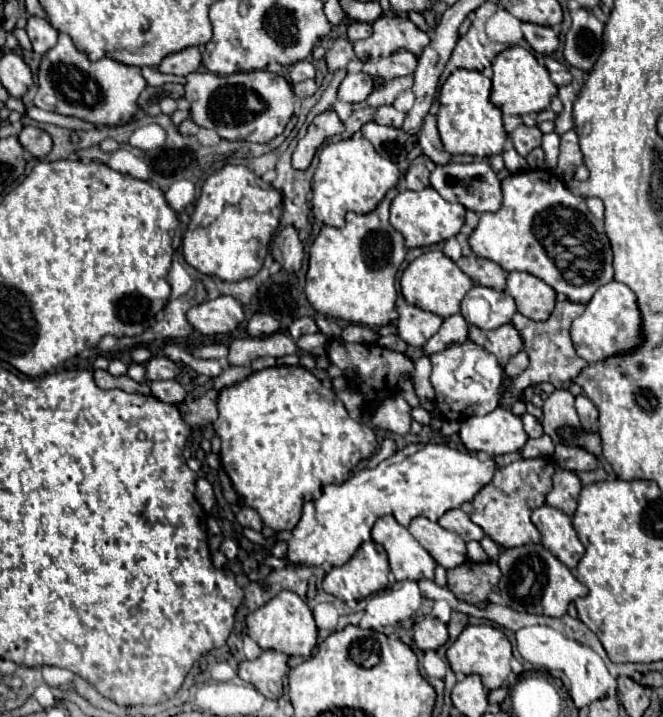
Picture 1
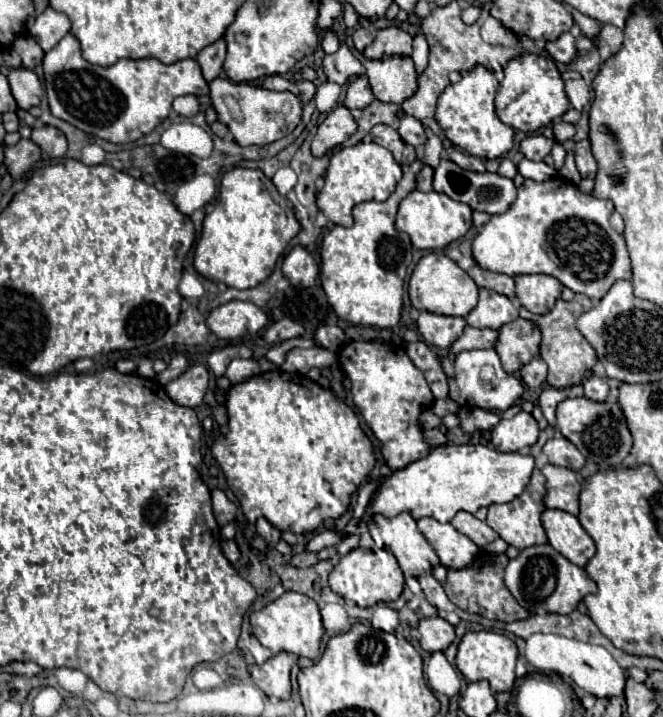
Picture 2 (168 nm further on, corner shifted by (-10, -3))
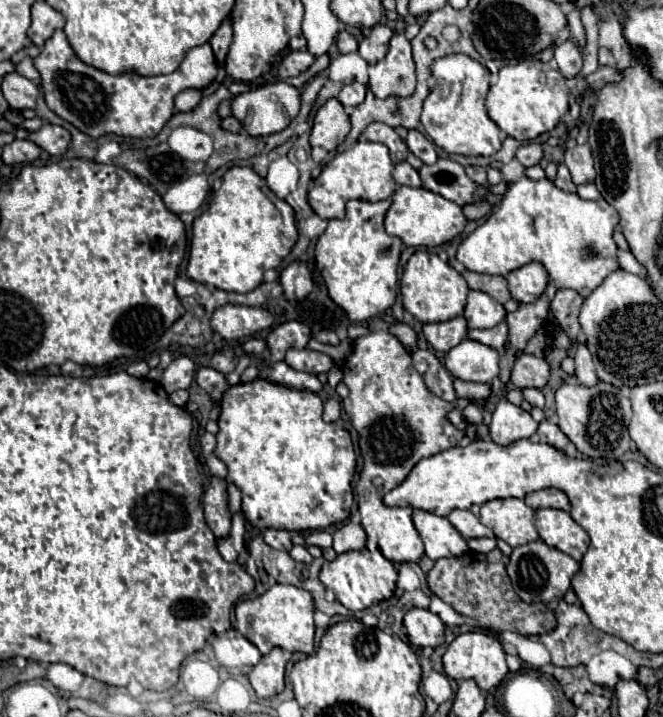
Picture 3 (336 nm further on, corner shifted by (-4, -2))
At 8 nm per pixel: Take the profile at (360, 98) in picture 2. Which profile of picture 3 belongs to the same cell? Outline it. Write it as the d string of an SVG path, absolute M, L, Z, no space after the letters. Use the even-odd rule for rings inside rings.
M348 83L342 87L340 95L338 95L338 101L342 105L360 105L364 101L364 93L366 93L366 85L362 83Z

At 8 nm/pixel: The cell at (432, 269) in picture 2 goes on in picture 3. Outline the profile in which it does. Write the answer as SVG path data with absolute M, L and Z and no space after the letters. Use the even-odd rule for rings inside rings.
M416 251L406 263L400 279L404 309L412 313L420 323L440 323L458 317L464 311L468 291L470 289L464 277L454 267L444 263L436 253L428 251Z

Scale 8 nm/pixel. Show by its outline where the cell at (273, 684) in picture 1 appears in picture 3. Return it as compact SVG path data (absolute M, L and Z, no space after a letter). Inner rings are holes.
M274 647L274 651L264 655L260 663L252 667L248 677L260 699L268 699L284 691L284 667L291 656L291 652Z

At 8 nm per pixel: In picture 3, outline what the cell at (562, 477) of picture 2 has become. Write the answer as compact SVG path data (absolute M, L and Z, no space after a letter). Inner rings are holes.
M542 489L536 493L526 495L526 505L532 509L540 509L540 507L554 507L554 509L562 509L562 511L570 511L570 501L568 497L558 491L558 489Z

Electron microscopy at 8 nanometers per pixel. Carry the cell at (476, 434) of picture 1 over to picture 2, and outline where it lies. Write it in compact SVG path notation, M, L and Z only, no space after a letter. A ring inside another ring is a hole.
M520 412L510 420L502 420L492 428L492 446L500 452L518 452L538 440L538 422L528 412Z

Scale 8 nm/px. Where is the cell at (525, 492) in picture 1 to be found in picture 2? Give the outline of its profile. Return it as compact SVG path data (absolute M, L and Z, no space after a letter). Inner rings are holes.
M534 468L532 476L530 476L530 482L528 482L528 486L524 488L524 492L520 496L516 496L512 502L506 502L506 504L492 504L492 506L488 506L486 524L490 524L490 528L504 542L508 542L510 546L514 546L518 550L528 548L528 546L536 546L536 544L546 544L548 538L546 538L546 532L544 532L542 524L540 524L540 516L546 510L544 496L546 496L544 474L538 468Z

